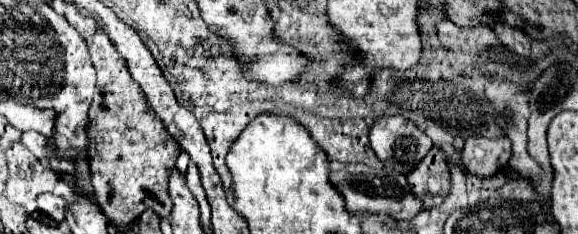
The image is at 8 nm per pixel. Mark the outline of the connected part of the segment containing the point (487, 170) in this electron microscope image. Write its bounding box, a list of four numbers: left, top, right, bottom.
[463,137,511,177]

